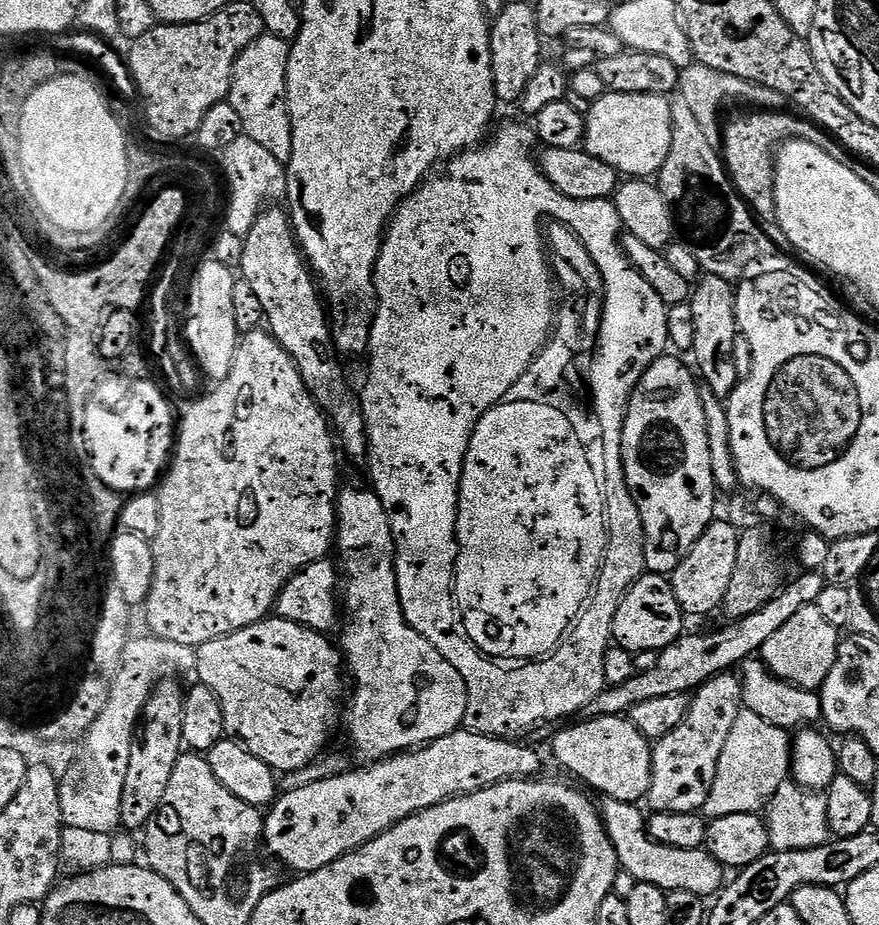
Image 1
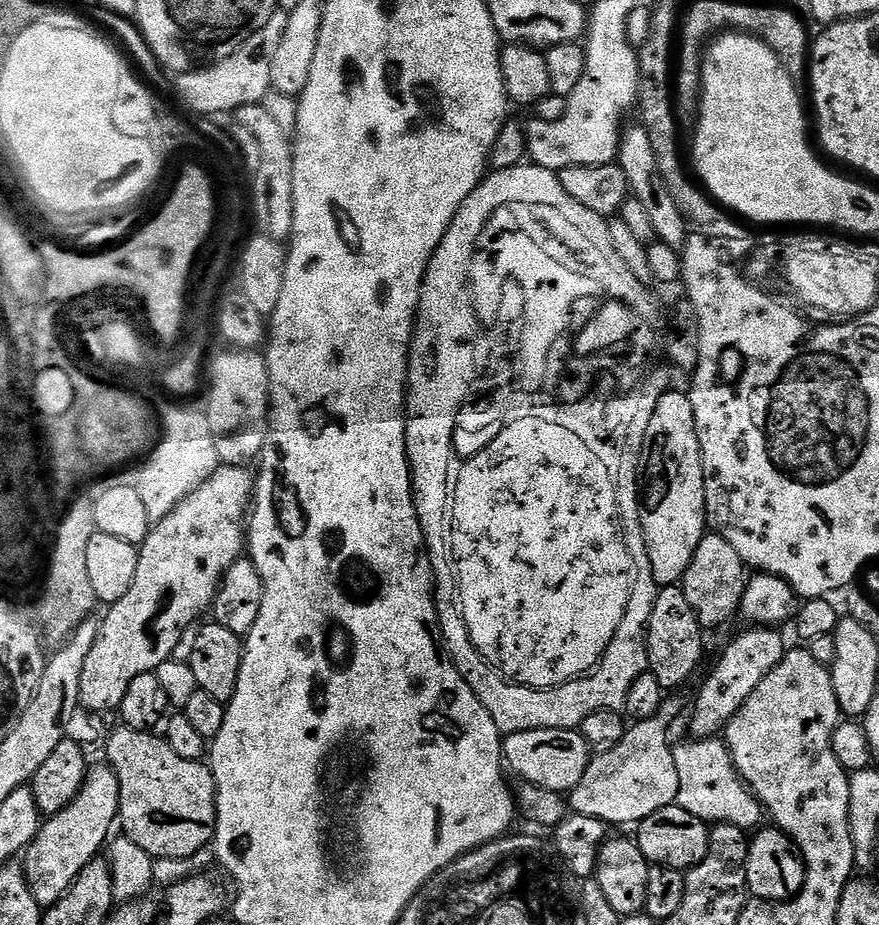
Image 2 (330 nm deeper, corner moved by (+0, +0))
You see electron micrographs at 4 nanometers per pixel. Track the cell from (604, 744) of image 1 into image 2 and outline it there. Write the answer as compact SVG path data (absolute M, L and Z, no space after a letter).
M575 728L526 730L504 736L502 743L504 745L503 763L511 771L513 768L521 776L519 779L523 783L561 794L571 794L578 786L578 782L582 782L588 769L588 761L594 755L584 735Z

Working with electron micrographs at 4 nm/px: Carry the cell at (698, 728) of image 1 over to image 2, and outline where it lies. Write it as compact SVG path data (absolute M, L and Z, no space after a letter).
M752 626L741 636L736 636L724 648L720 661L712 668L712 673L704 680L700 693L696 696L696 709L692 712L691 735L697 740L711 740L719 737L728 723L738 714L738 710L758 690L758 682L784 661L786 645L772 626Z

